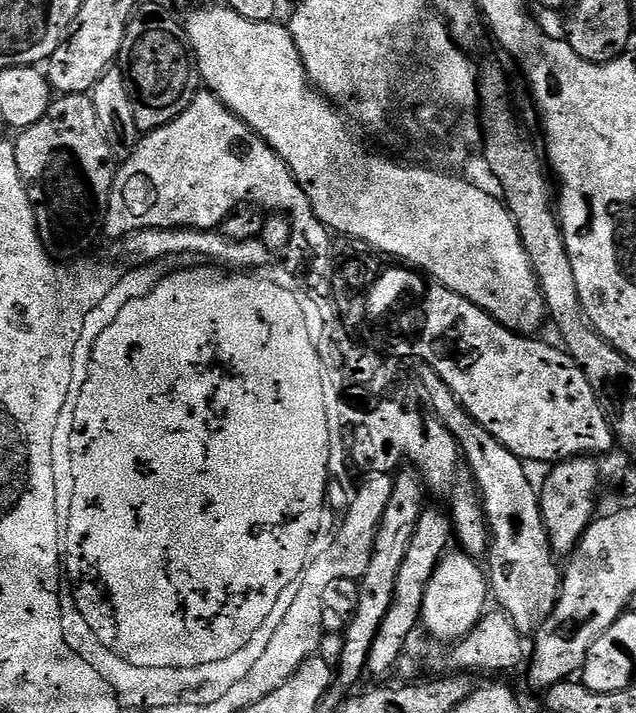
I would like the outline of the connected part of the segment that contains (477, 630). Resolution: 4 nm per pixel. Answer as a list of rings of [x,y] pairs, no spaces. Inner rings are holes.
[[[487,611],[483,619],[479,621],[445,657],[433,654],[430,647],[420,641],[421,631],[415,629],[406,640],[404,650],[397,664],[396,674],[403,681],[414,682],[426,675],[441,676],[447,674],[458,674],[464,671],[475,672],[474,670],[490,670],[492,672],[506,672],[520,665],[526,658],[526,648],[524,652],[523,635],[514,626],[512,619],[503,611]]]

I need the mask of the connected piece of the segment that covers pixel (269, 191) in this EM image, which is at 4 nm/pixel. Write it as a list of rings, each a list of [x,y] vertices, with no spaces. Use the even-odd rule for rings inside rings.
[[[201,90],[174,122],[141,135],[132,157],[117,167],[103,235],[113,236],[113,241],[120,242],[136,234],[132,232],[216,230],[234,209],[246,203],[255,204],[268,214],[287,214],[299,231],[301,228],[308,232],[314,225],[310,198],[306,198],[286,162],[282,162],[276,151],[253,128],[246,126],[246,122],[236,117],[213,92]]]

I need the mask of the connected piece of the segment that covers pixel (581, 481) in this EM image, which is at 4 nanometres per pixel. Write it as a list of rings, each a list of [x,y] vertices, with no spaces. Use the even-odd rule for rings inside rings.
[[[591,455],[576,456],[572,460],[561,460],[551,465],[544,488],[539,489],[540,509],[546,522],[548,537],[552,543],[553,553],[571,554],[576,551],[586,529],[597,515],[596,491],[600,488],[600,468]]]

